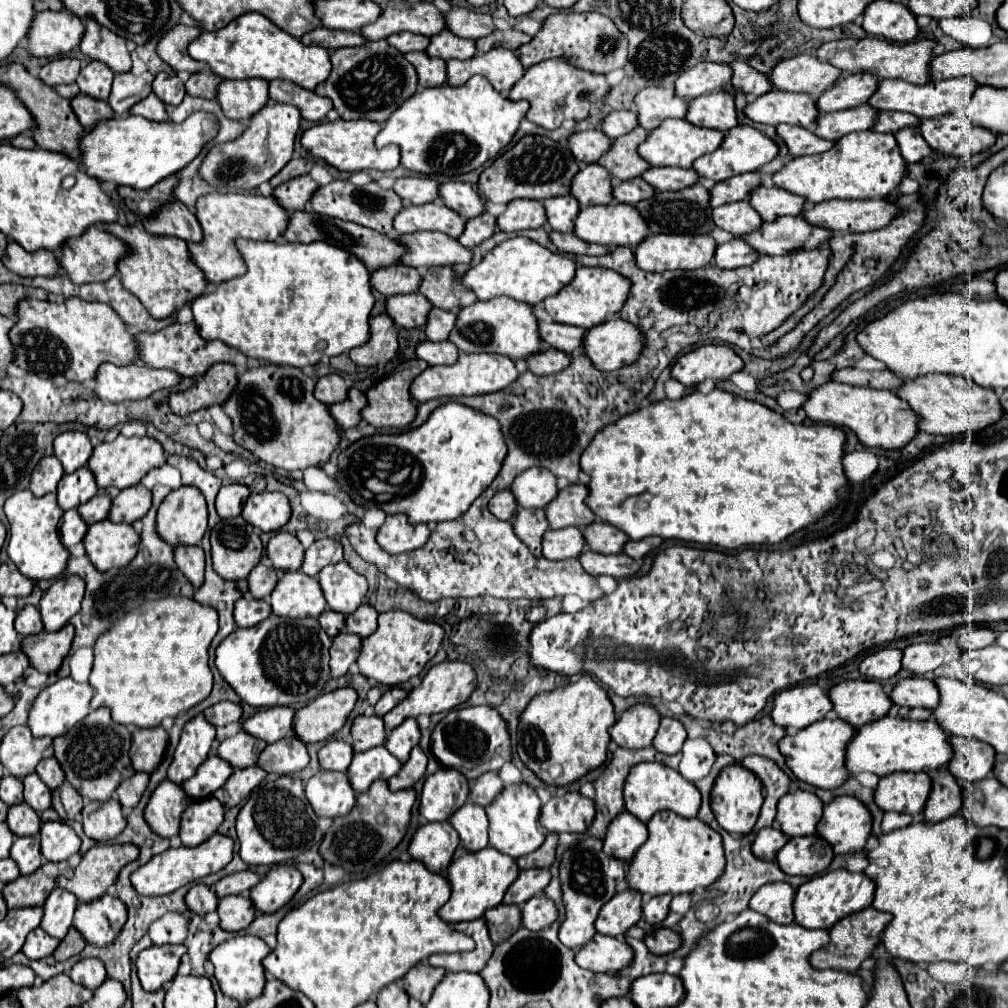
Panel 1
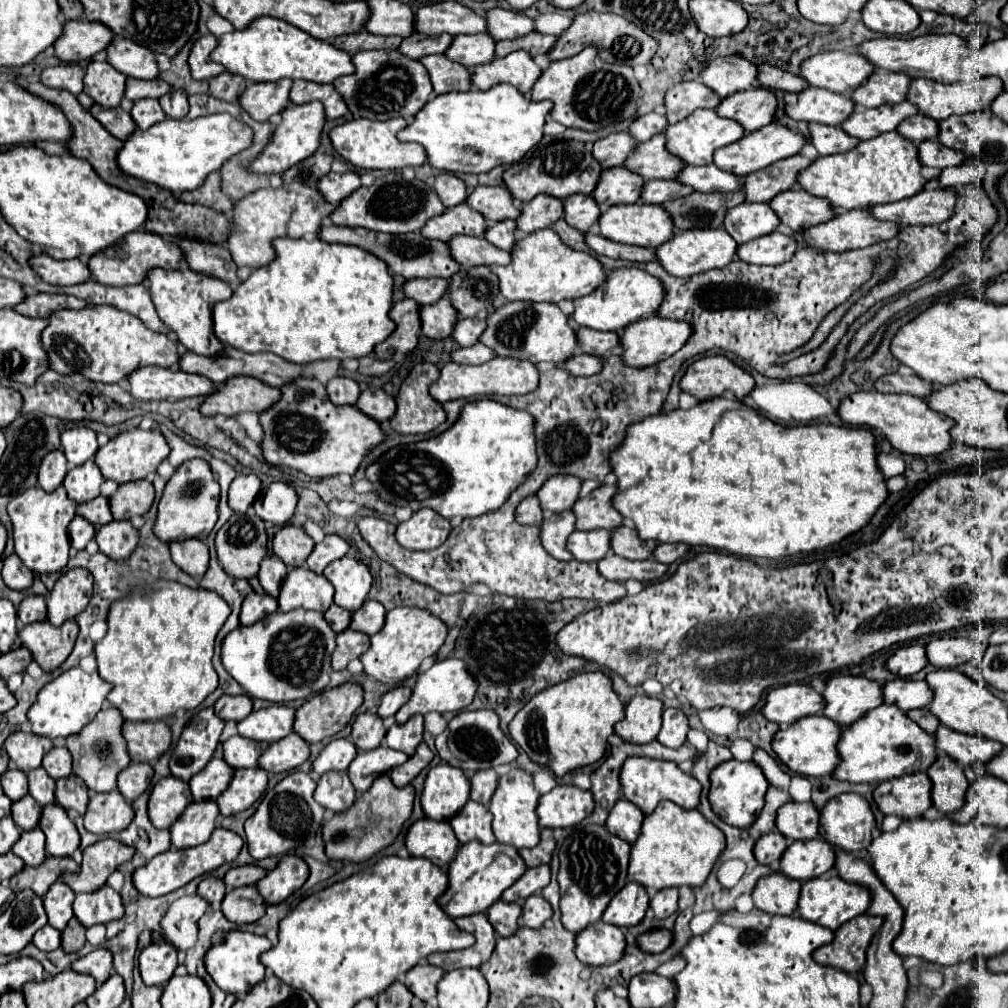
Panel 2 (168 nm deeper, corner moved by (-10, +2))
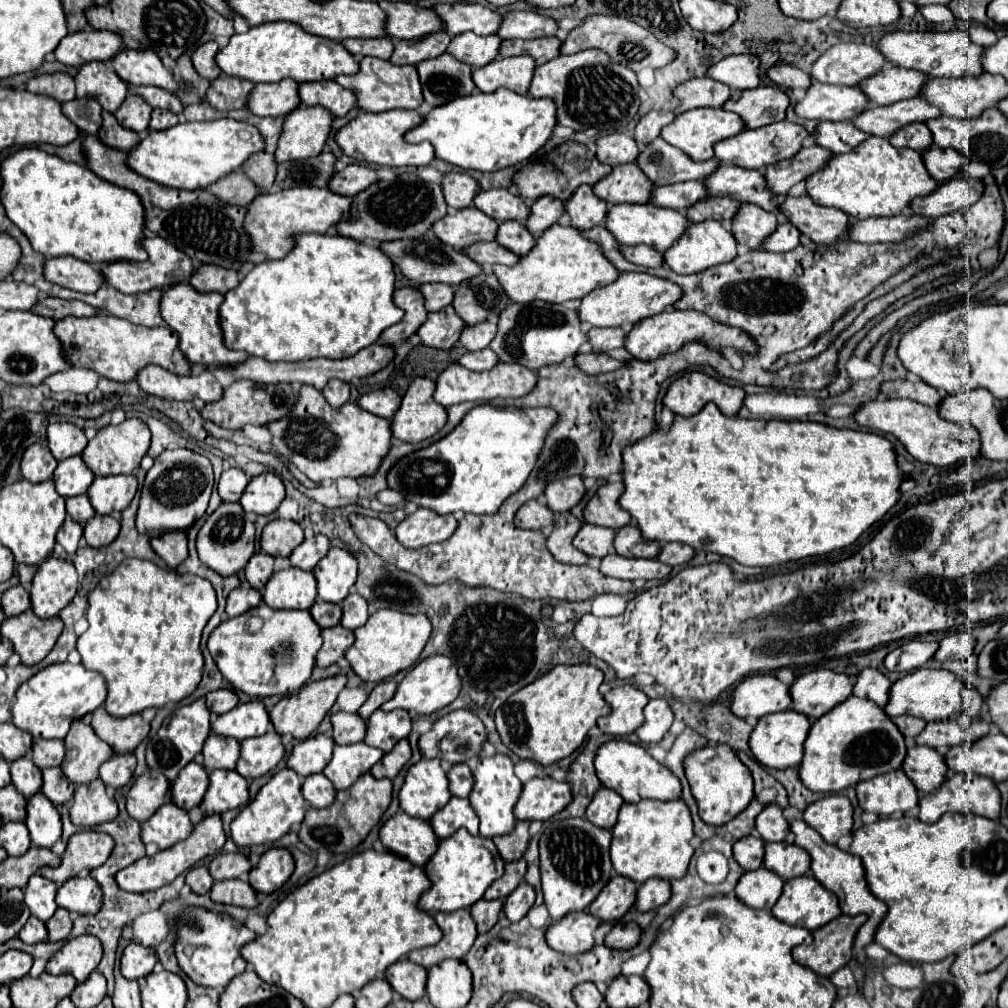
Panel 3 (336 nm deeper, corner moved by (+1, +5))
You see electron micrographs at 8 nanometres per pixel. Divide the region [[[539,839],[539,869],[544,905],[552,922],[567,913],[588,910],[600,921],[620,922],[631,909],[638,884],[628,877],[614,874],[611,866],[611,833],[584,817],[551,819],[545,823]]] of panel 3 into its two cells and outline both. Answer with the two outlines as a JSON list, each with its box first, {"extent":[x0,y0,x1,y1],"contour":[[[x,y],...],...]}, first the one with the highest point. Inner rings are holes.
[{"extent":[539,817,614,922],"contour":[[[584,817],[551,819],[545,823],[539,839],[539,869],[544,905],[552,922],[567,913],[588,910],[601,889],[614,874],[611,866],[611,833]]]},{"extent":[588,874,638,922],"contour":[[[613,874],[589,906],[588,912],[600,921],[620,922],[629,910],[634,909],[637,888],[638,884],[628,877]]]}]

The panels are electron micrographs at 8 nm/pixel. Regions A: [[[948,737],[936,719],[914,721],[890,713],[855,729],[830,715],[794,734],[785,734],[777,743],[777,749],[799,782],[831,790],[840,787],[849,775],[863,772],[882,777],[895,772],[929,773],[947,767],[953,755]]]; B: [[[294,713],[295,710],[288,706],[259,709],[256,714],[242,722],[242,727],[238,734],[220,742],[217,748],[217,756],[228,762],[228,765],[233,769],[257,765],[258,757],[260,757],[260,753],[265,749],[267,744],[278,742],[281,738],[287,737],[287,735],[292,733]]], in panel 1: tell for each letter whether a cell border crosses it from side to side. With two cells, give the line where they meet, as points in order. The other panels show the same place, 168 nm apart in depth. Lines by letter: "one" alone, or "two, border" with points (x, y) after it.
A: two, border (855, 729), (853, 736), (845, 745), (844, 762), (845, 769), (849, 774)
B: two, border (240, 729), (254, 737), (267, 743)

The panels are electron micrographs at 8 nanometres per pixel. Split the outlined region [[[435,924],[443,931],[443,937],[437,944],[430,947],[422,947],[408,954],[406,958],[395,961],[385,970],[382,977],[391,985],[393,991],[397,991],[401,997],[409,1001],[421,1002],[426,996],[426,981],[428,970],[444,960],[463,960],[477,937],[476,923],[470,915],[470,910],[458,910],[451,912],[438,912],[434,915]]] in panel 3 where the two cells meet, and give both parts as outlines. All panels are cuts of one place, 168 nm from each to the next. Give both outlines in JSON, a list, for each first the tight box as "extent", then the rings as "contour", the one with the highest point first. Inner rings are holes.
[{"extent":[407,910,477,969],"contour":[[[458,910],[451,912],[438,912],[434,915],[435,924],[443,931],[443,937],[437,944],[430,947],[422,947],[408,954],[407,958],[412,963],[422,965],[425,969],[431,969],[434,965],[444,960],[463,960],[477,937],[476,923],[470,915],[470,910]]]},{"extent":[382,958,428,1003],"contour":[[[409,958],[395,961],[385,970],[382,977],[401,997],[405,997],[409,1001],[416,1001],[416,1003],[421,1002],[421,997],[422,1001],[425,999],[428,969],[422,965],[417,965],[417,963],[412,963]]]}]

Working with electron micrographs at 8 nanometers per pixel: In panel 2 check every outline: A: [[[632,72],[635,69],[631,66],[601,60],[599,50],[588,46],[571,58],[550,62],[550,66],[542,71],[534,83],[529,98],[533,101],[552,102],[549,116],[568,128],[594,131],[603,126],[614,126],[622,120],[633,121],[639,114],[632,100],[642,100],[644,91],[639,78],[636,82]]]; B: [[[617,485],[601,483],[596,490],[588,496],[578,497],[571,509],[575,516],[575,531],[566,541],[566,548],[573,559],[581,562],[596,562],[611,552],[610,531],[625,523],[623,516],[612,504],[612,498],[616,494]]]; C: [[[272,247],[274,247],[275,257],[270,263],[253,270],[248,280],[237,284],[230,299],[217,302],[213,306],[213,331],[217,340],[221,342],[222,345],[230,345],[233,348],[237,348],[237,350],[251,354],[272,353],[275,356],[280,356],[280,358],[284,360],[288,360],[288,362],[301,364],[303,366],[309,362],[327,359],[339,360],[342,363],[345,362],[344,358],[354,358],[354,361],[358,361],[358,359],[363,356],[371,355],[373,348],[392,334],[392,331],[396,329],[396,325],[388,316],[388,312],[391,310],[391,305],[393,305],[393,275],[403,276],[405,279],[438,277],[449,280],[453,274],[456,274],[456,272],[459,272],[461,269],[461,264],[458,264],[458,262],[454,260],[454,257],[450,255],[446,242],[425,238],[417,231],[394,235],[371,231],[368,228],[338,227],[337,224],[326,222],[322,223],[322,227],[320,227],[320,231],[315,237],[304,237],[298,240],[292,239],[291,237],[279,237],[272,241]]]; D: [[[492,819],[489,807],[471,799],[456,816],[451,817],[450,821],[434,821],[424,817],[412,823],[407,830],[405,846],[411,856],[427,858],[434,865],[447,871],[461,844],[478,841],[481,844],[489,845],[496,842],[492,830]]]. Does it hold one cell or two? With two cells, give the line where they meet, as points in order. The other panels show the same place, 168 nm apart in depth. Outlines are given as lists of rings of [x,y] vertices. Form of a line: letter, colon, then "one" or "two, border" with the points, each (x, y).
A: one
B: two, border (575, 531), (595, 528), (605, 528), (609, 531)
C: two, border (315, 236), (323, 241), (357, 245), (373, 253), (385, 264), (392, 275)
D: two, border (449, 821), (455, 837), (461, 843)

